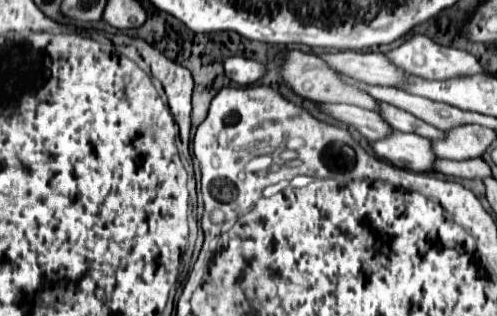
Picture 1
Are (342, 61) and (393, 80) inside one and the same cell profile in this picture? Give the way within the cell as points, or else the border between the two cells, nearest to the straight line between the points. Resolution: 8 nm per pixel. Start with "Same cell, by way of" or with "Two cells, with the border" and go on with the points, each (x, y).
Same cell, by way of (368, 69)

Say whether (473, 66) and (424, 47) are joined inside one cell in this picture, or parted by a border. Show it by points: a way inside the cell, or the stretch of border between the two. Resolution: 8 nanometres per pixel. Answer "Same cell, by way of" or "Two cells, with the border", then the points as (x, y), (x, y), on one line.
Same cell, by way of (447, 64)

